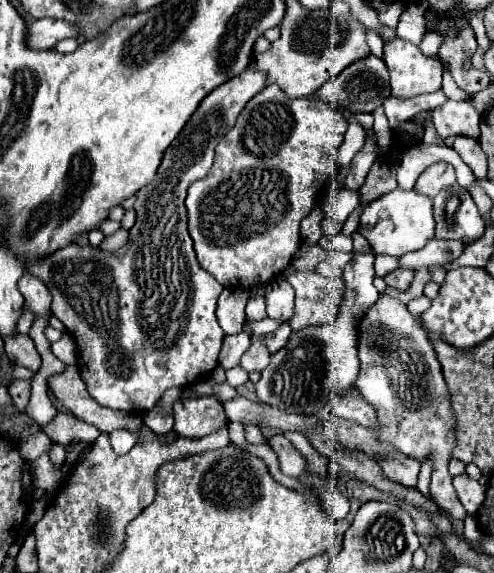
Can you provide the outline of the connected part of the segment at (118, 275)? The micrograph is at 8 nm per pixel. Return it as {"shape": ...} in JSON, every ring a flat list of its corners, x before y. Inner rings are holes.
{"shape":[[246,68,240,76,234,76,226,84,218,86,200,102,184,130,176,136,176,152,174,146,166,150,156,178,136,196,134,210,138,220,130,230,130,244,126,248,114,256,102,256,100,250,92,246,72,244,44,260,28,262,26,270,40,278,54,296,52,314,64,322,80,346,82,356,78,358,78,370,88,386,90,396,102,406,126,412,152,410,168,388,186,388,206,374,212,374,212,370,218,366,224,330,216,320,216,300,224,288,196,262,192,238,186,230,184,198,188,186,208,174,214,162,214,148,218,140,224,138,230,128,234,128,240,110,264,86,266,74]]}

